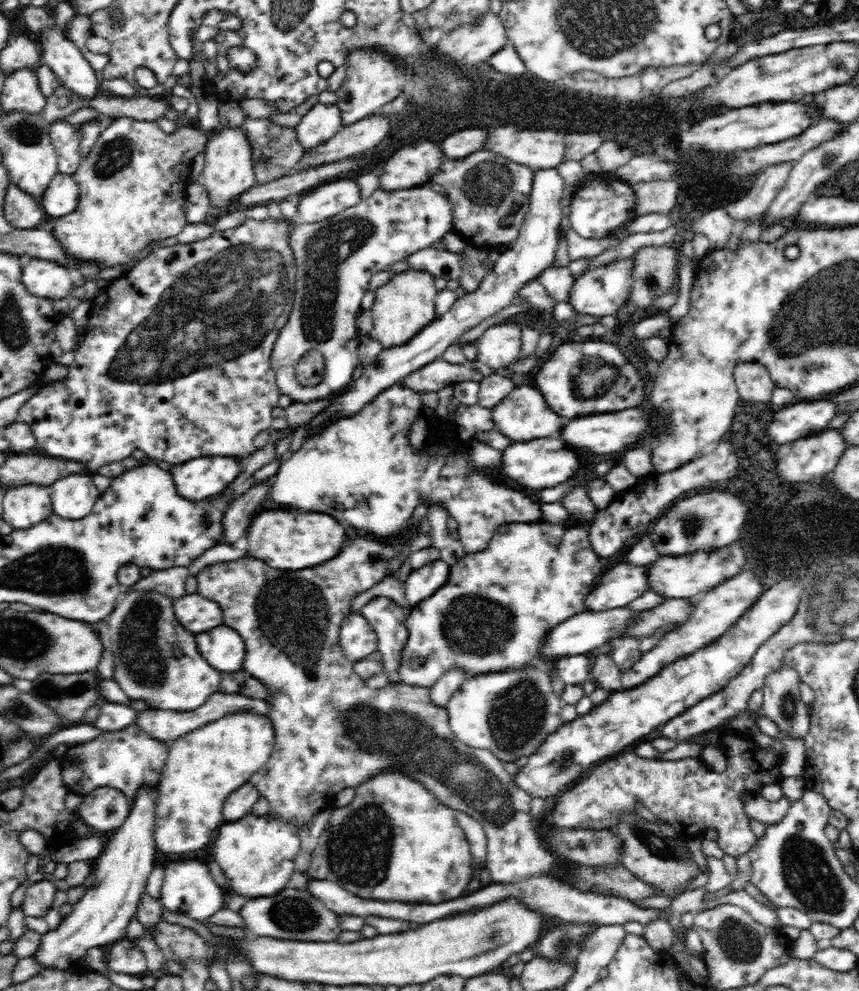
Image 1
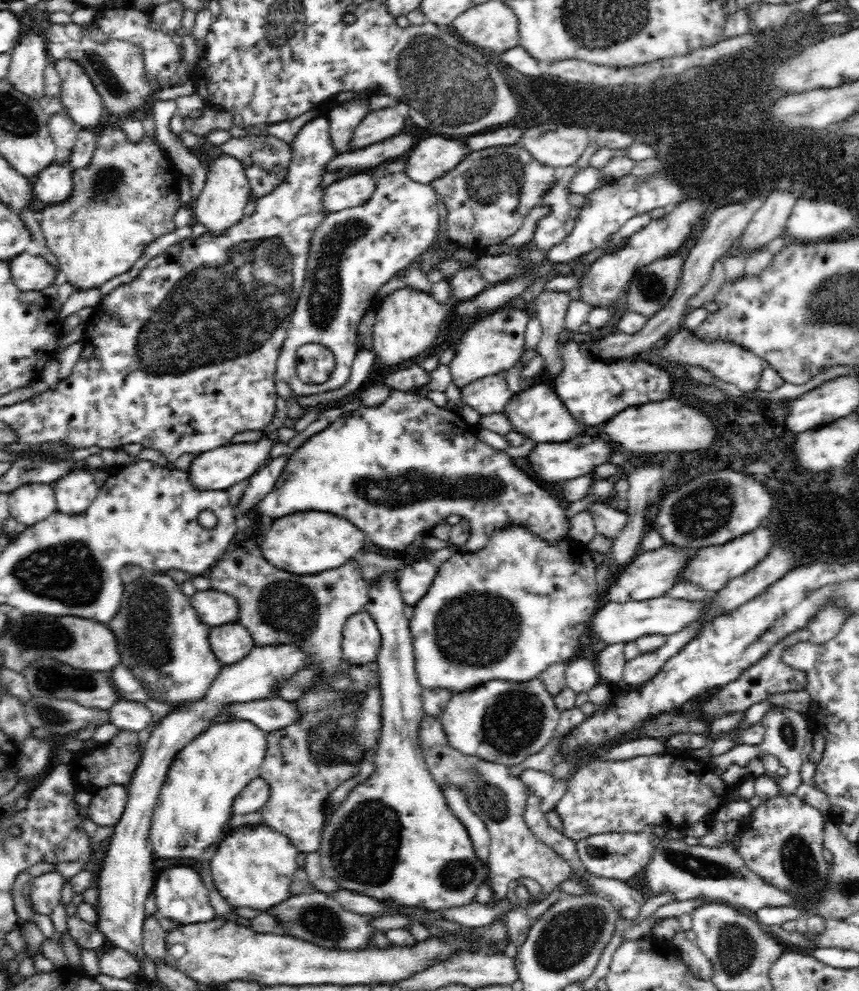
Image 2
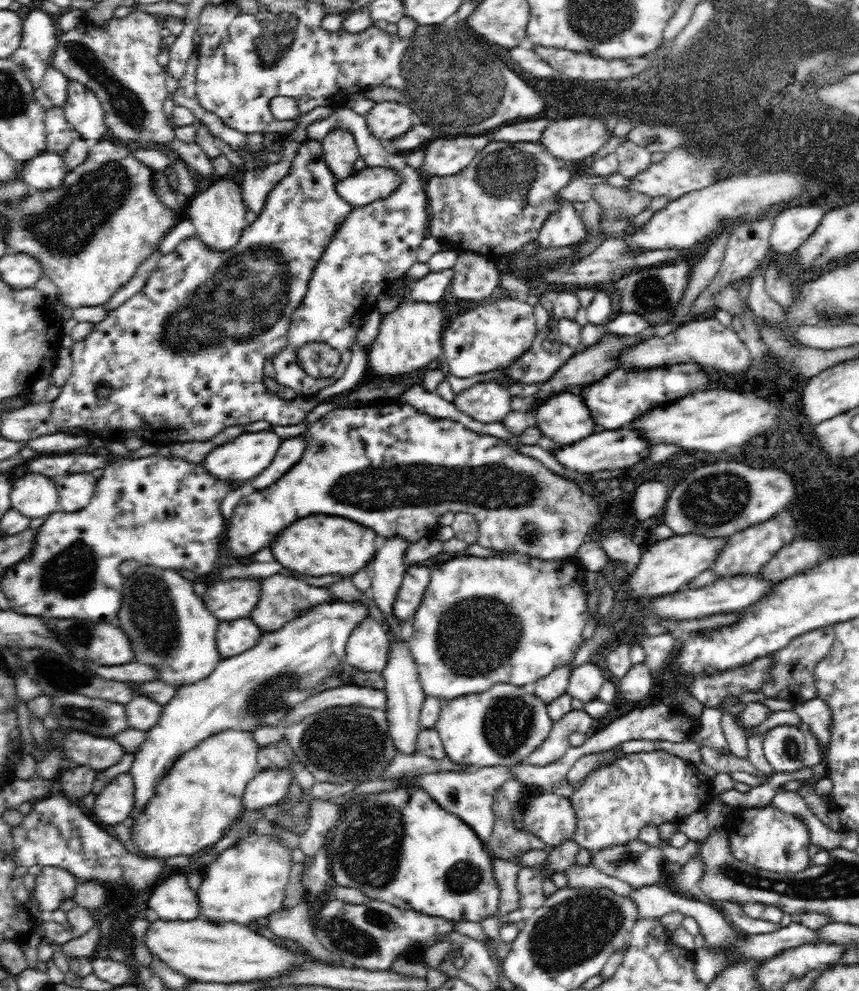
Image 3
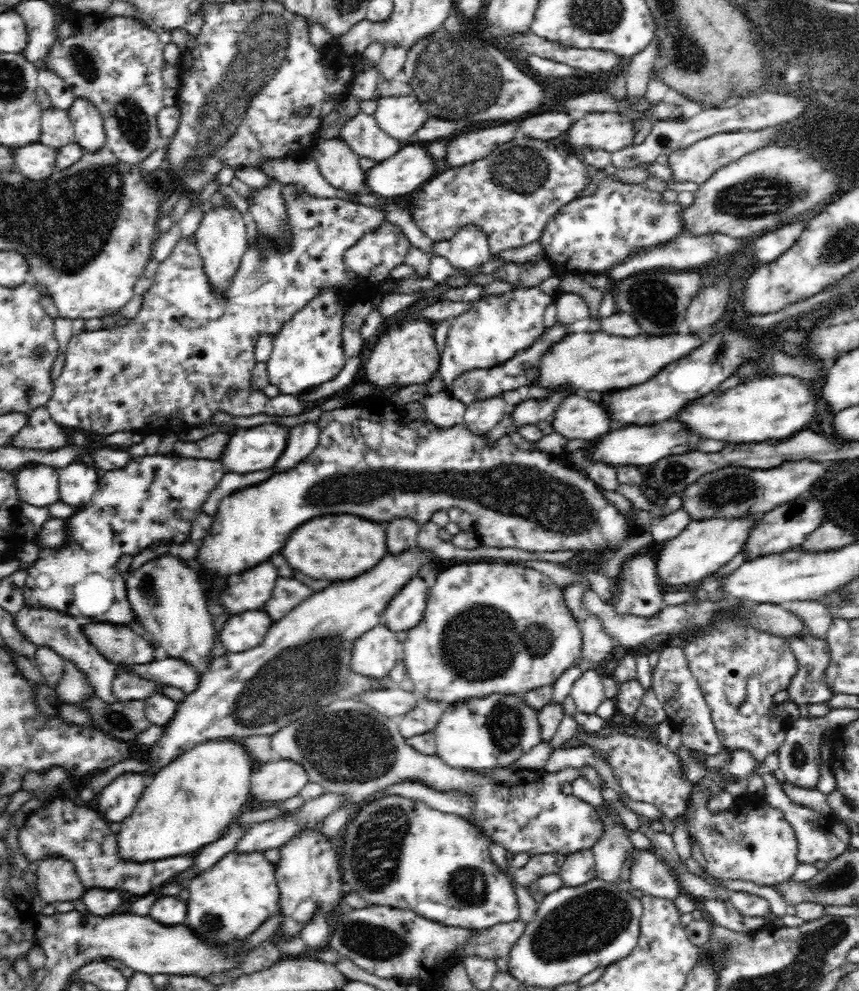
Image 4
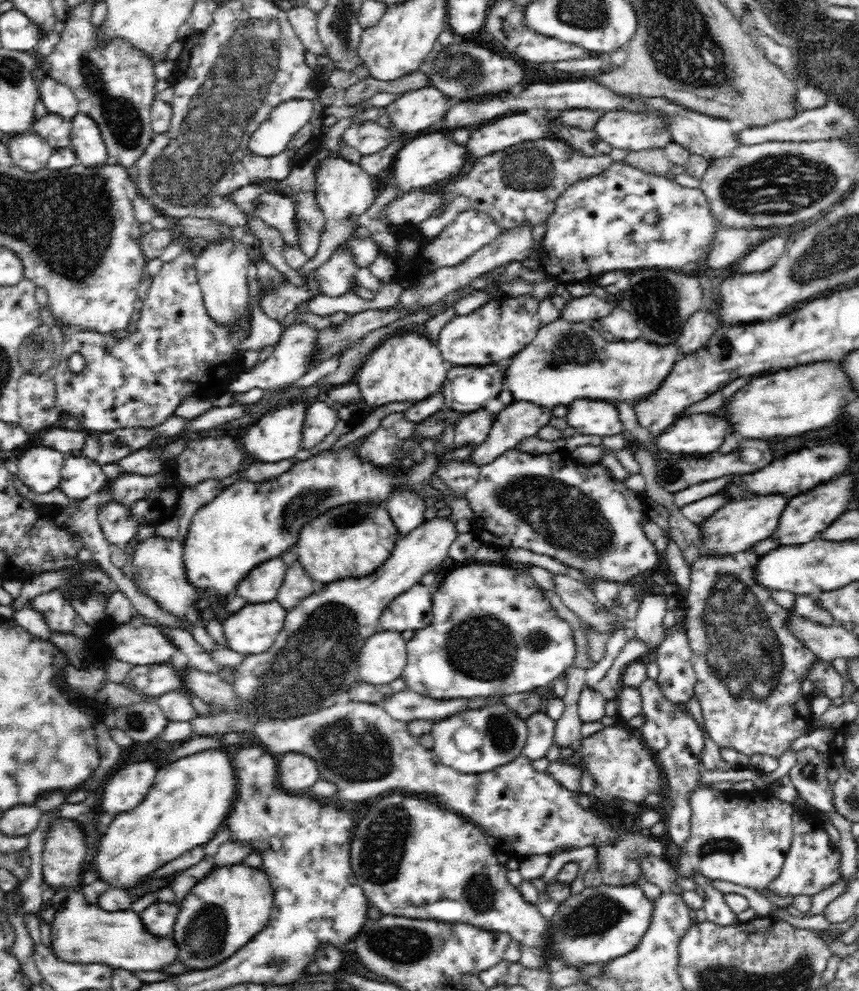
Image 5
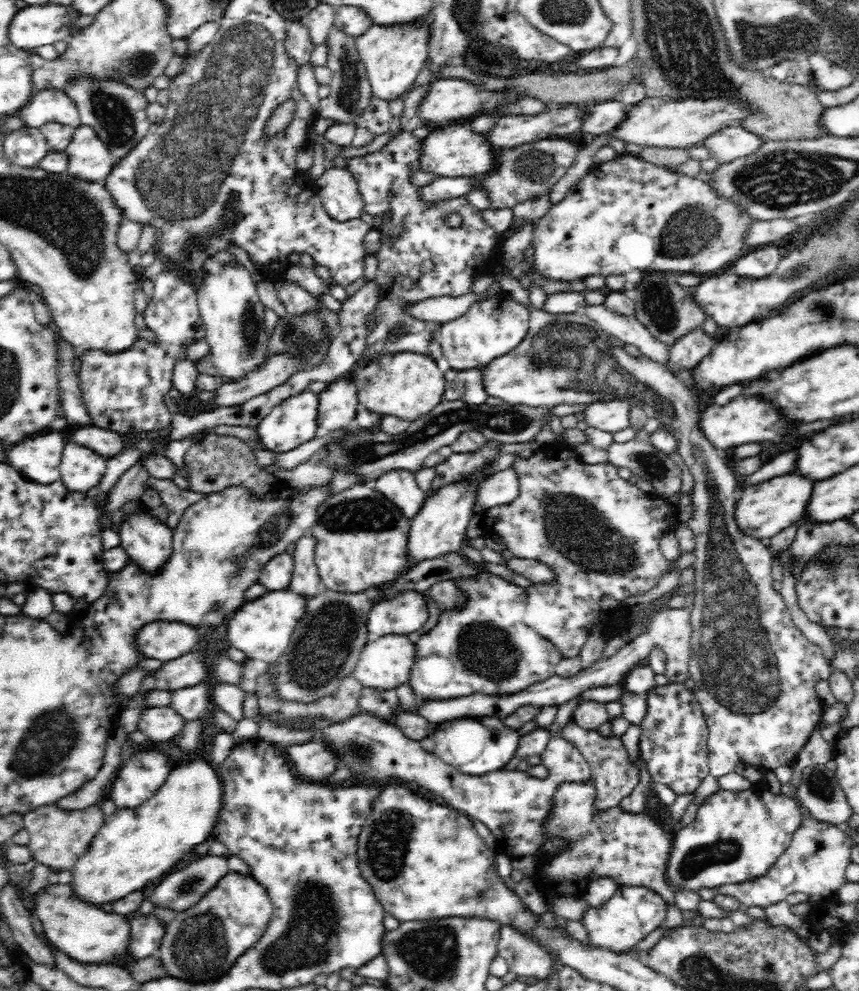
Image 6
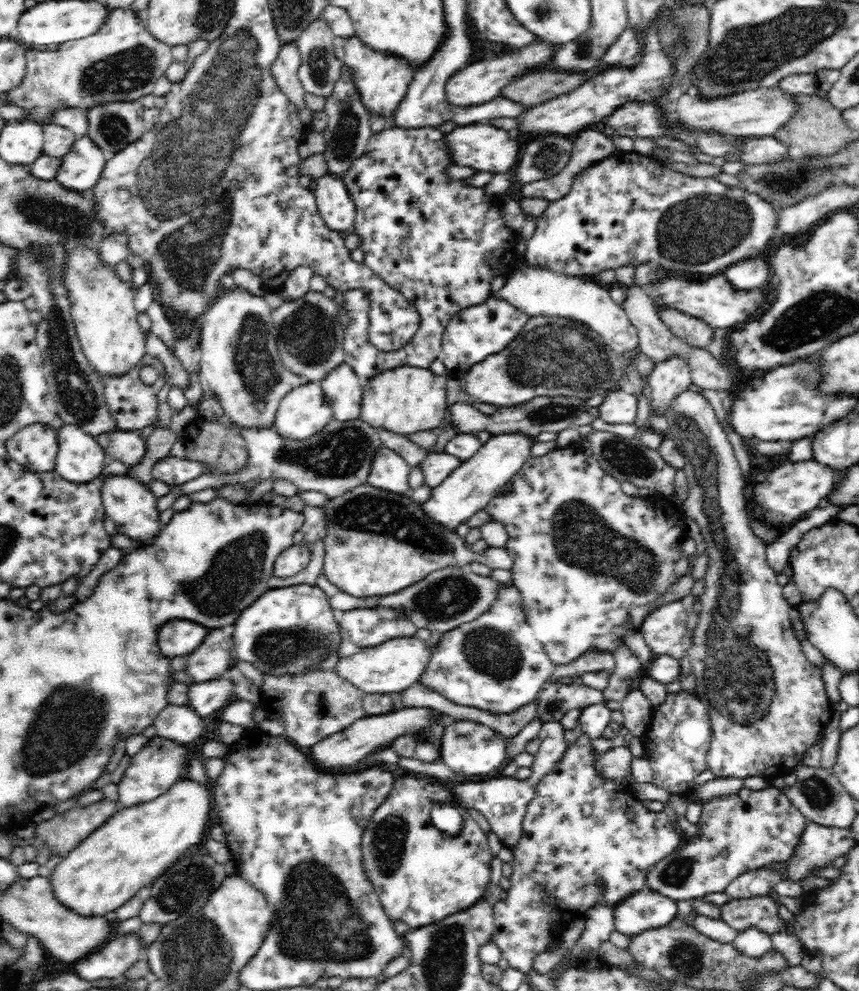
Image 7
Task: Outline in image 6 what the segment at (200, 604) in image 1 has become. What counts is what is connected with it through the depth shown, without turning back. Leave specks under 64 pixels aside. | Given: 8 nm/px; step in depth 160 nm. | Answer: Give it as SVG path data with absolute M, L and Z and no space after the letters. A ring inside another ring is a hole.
M281 553L265 565L258 584L266 587L267 592L288 589L294 575L295 561L292 554Z

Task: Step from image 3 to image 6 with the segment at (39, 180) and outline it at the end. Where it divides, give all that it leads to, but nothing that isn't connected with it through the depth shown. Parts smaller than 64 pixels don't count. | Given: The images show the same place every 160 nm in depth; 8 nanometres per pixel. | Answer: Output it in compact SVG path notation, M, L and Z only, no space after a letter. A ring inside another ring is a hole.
M24 126L4 137L3 153L6 160L26 169L36 167L49 150L45 136L38 128Z

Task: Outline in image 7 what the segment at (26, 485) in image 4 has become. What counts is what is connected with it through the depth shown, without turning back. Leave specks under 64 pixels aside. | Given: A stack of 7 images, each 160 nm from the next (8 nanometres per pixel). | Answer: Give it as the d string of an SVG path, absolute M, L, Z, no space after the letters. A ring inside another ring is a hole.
M43 422L23 426L4 442L10 458L31 471L51 471L59 449L57 428Z

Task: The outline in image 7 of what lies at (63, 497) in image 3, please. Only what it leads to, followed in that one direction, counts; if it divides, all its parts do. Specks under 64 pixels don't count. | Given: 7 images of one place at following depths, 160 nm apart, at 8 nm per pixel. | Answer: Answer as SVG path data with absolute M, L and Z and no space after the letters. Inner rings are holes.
M63 424L57 429L59 449L55 470L66 480L90 482L104 472L106 450L93 435L76 425Z

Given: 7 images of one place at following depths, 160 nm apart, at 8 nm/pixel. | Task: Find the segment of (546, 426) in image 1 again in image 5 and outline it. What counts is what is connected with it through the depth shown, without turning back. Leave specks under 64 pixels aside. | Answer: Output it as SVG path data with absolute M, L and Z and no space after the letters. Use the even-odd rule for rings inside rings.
M582 399L568 406L568 424L576 432L601 437L625 433L620 410L608 402L598 399Z

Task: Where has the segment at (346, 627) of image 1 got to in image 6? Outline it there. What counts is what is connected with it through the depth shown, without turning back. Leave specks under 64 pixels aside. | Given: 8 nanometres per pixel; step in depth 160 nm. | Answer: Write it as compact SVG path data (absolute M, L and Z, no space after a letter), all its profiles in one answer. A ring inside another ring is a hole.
M406 635L377 637L368 639L364 645L351 676L365 687L392 690L402 684L408 684L415 662L417 662L416 649Z

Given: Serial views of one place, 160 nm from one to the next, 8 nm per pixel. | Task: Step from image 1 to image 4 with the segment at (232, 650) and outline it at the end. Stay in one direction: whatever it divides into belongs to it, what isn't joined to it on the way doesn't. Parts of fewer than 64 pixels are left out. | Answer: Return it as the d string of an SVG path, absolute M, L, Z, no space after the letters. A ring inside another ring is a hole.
M250 610L230 616L218 638L226 652L241 653L260 645L273 623L265 611Z

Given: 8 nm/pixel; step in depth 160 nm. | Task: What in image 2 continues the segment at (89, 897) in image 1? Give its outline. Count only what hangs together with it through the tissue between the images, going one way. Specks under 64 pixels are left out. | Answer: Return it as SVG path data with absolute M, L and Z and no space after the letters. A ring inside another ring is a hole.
M276 645L276 646L261 646L261 647L254 647L240 662L235 662L232 666L223 666L222 670L219 671L218 677L211 683L210 688L207 690L207 693L203 696L202 699L195 700L194 702L189 703L178 703L176 708L172 710L167 716L164 716L159 719L159 722L156 723L155 729L151 731L150 738L143 744L143 755L139 759L139 765L135 767L134 774L130 779L129 784L126 786L128 791L128 800L126 808L124 809L124 813L122 814L121 820L113 826L113 833L112 835L106 840L105 847L104 847L104 854L102 858L102 864L99 864L99 870L96 874L96 882L95 886L97 891L99 892L97 895L96 903L94 904L94 909L96 911L97 920L94 923L94 929L96 932L100 933L100 935L104 936L104 940L109 941L113 946L118 948L127 950L131 952L134 957L138 957L141 964L141 959L144 958L145 950L142 946L142 924L144 922L144 918L146 918L145 914L145 904L148 899L150 892L153 890L153 886L155 885L155 879L157 875L157 871L154 868L154 861L156 857L153 854L153 845L151 844L150 840L150 829L152 823L152 816L153 810L157 803L157 798L159 792L162 788L163 781L166 778L166 774L169 772L170 764L174 762L174 758L177 757L177 754L181 752L181 749L184 748L188 742L192 741L194 738L197 738L202 733L205 732L209 726L212 726L212 720L216 718L216 716L220 716L220 714L228 712L228 706L230 704L248 704L250 701L258 701L262 698L274 698L272 695L272 688L278 684L279 681L290 679L298 670L304 669L307 666L306 662L306 653L298 647L298 645Z

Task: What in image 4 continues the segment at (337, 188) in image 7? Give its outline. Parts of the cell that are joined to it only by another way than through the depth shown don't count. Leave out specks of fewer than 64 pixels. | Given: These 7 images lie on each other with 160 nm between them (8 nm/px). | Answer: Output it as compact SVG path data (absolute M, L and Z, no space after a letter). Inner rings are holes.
M341 137L317 138L310 155L318 163L322 176L332 187L348 194L368 192L359 156Z

